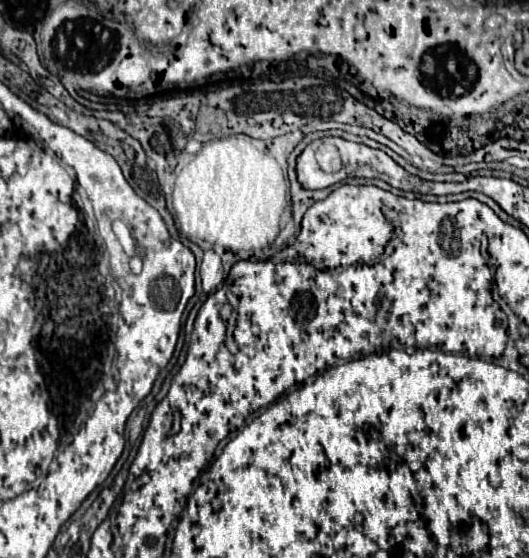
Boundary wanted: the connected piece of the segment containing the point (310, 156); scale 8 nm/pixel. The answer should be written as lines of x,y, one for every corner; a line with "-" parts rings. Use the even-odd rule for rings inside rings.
316,140
316,142
308,144
304,148
304,152
298,156
298,164
296,164
298,180
308,190
322,190
322,188
328,188
328,186
332,186
332,184
342,180
342,172
328,174
328,172
320,170
320,166
316,162
316,150
318,150
320,142
322,140

